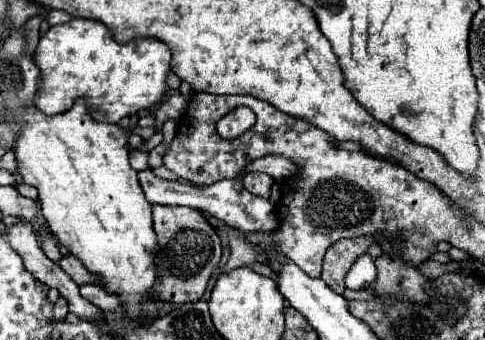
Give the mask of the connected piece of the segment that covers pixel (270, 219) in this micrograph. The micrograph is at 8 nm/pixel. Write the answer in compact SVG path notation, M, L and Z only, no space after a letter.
M149 169L139 171L139 183L145 191L145 197L149 203L159 203L159 205L185 205L185 207L193 207L199 211L209 211L213 217L231 223L231 227L239 227L241 231L273 231L279 225L277 213L275 213L275 205L271 205L269 199L263 199L259 195L249 193L241 179L233 179L233 181L217 181L209 187L197 187L191 183L183 183L183 181L165 181L155 177Z

